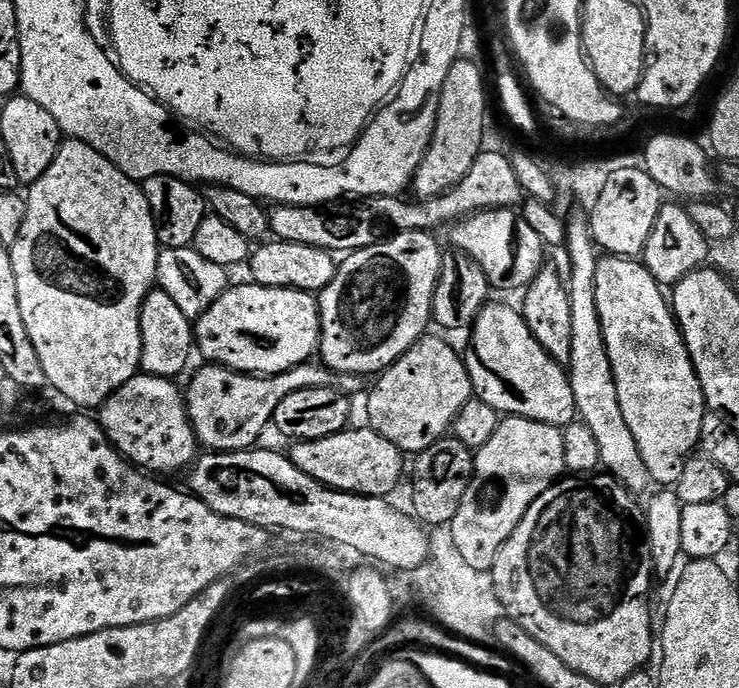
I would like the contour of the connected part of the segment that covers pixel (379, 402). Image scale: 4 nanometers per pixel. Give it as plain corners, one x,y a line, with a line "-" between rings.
425,334
418,343
410,346
402,358
395,360
388,368
375,377
376,385
368,392
368,420
367,427
393,443
403,454
419,454
425,452
434,442
445,439
450,429
455,425
456,416
474,398
472,379
468,367
464,365
464,356
456,353
446,341
445,337

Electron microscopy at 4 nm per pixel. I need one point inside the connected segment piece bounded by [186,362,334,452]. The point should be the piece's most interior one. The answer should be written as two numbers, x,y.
227,409

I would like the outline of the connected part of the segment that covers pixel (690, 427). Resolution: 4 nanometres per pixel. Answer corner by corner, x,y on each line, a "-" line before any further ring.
601,255
596,261
594,284
622,418
638,443
649,479
658,486
673,487
700,441
702,418
707,412
684,336
663,287
641,261

